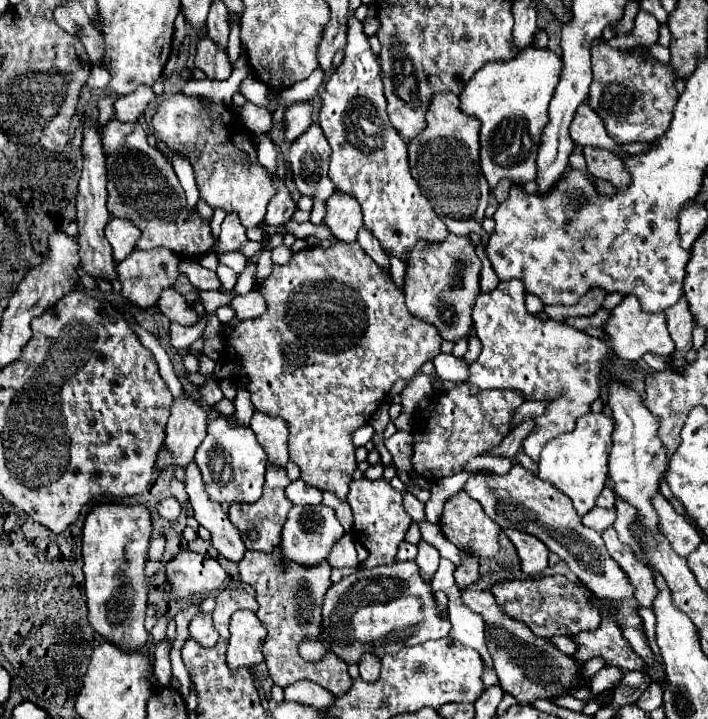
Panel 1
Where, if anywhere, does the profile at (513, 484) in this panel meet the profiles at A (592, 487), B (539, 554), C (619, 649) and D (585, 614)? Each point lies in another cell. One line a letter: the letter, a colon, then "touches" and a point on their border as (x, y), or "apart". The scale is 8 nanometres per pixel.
A: touches (560, 492)
B: touches (531, 535)
C: touches (620, 627)
D: touches (583, 584)

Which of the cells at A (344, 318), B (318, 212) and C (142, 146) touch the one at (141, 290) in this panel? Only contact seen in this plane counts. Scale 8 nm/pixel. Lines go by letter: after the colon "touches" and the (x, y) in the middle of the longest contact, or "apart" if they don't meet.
A: apart
B: apart
C: touches (161, 247)

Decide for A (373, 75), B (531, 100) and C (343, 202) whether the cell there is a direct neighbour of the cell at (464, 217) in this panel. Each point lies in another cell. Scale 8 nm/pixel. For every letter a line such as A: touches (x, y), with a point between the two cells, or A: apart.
A: touches (421, 190)
B: touches (478, 141)
C: apart

